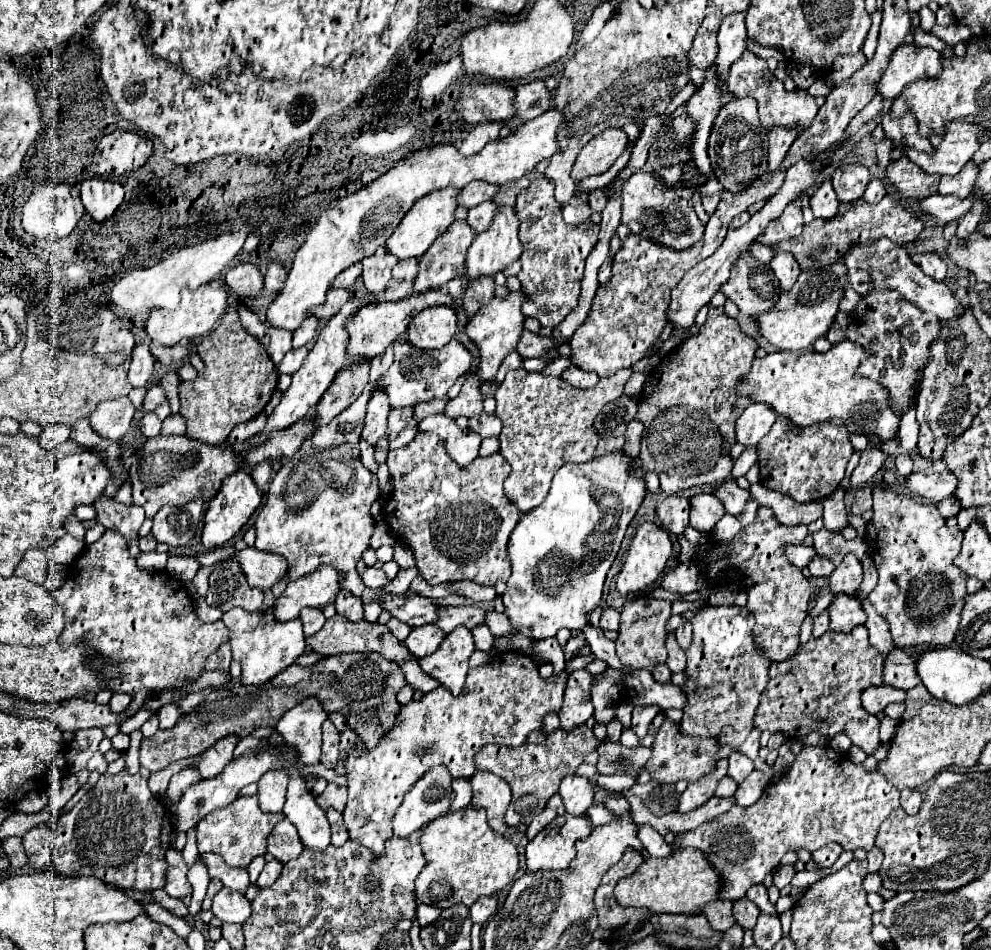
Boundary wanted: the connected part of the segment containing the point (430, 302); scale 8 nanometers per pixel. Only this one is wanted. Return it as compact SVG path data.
M426 290L422 294L412 294L400 302L370 302L366 306L362 306L348 322L346 322L346 332L350 334L348 338L348 348L346 354L348 358L376 358L382 356L384 350L388 348L390 342L394 342L402 332L406 332L410 320L422 312L424 308L432 308L432 306L450 306L452 298L446 290Z

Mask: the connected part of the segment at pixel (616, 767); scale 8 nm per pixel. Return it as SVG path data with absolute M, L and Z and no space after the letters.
M604 742L598 748L600 760L598 760L598 772L602 774L636 774L644 768L644 764L650 758L650 748L624 748L610 742Z

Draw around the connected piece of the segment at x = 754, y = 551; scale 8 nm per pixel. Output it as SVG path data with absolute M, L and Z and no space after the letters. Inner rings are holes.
M758 508L756 520L744 528L730 546L714 544L706 550L706 556L698 560L698 568L710 582L716 580L718 572L726 568L736 568L742 574L744 588L748 592L748 610L752 612L754 624L754 642L760 646L772 662L782 662L794 656L800 640L800 626L808 612L810 586L804 574L792 566L782 554L784 544L802 544L808 530L806 526L782 526L770 508Z

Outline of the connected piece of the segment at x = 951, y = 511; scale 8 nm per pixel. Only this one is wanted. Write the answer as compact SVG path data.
M948 496L948 498L940 500L940 502L936 504L936 508L940 510L942 518L952 518L952 516L956 516L956 514L960 512L960 504L958 504L958 500L956 500L954 496Z

